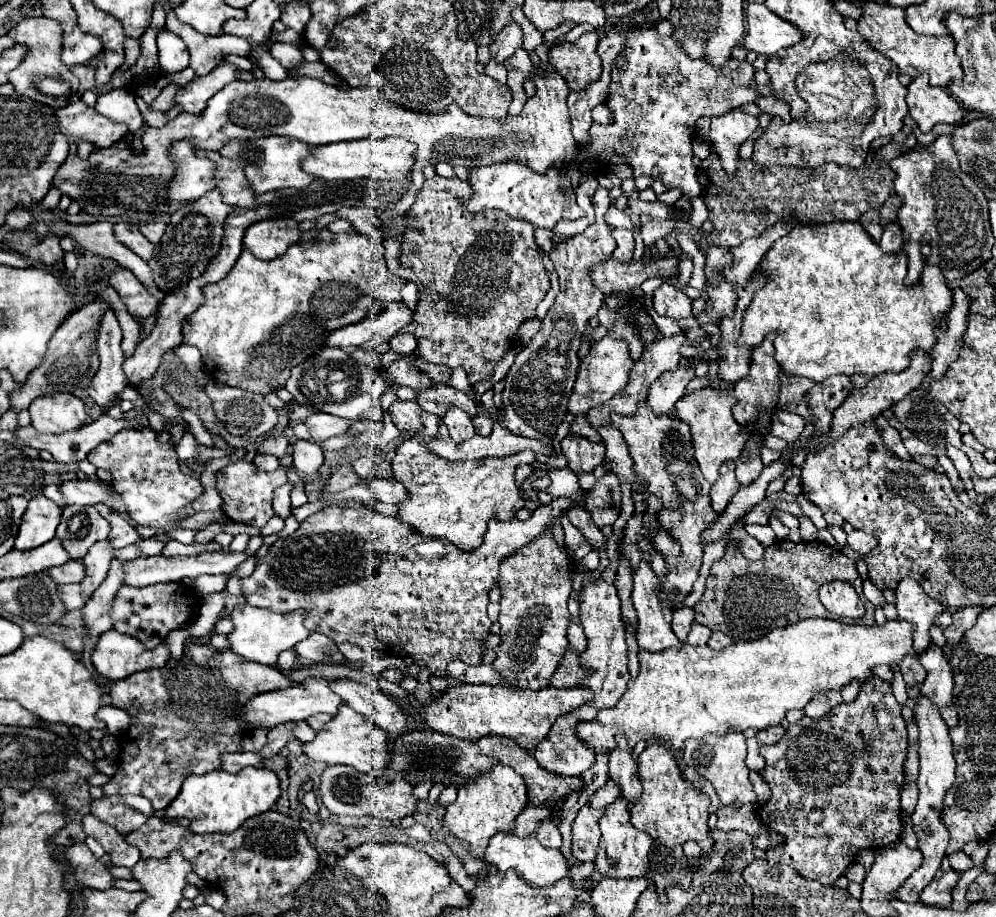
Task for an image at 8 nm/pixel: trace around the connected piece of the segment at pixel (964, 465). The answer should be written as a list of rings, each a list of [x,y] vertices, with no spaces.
[[[947,447],[947,457],[955,463],[955,467],[957,467],[961,479],[963,479],[965,485],[967,485],[967,493],[969,493],[973,505],[975,505],[975,503],[977,503],[977,501],[975,501],[977,493],[973,491],[973,483],[971,483],[971,473],[973,473],[973,469],[971,469],[971,461],[969,461],[969,457],[967,457],[963,451],[955,449],[955,447]]]

